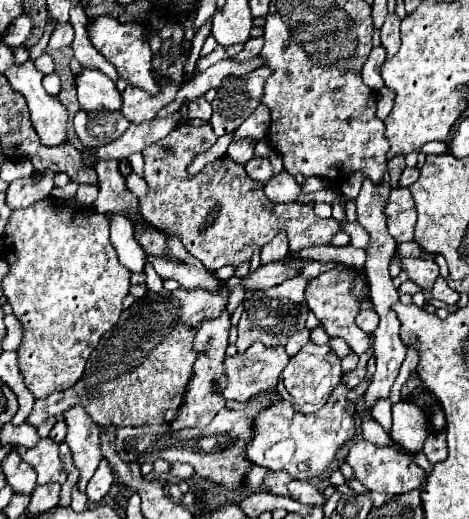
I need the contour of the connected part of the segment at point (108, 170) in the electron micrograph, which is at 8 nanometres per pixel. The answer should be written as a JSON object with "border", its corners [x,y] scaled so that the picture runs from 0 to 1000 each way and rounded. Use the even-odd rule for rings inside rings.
{"border":[[[245,308],[237,312],[211,312],[203,320],[203,331],[211,339],[211,378],[198,389],[198,405],[224,412],[224,408],[254,408],[271,412],[284,428],[305,428],[301,397],[292,378],[275,370],[267,358],[267,343],[254,331],[254,320]]]}

